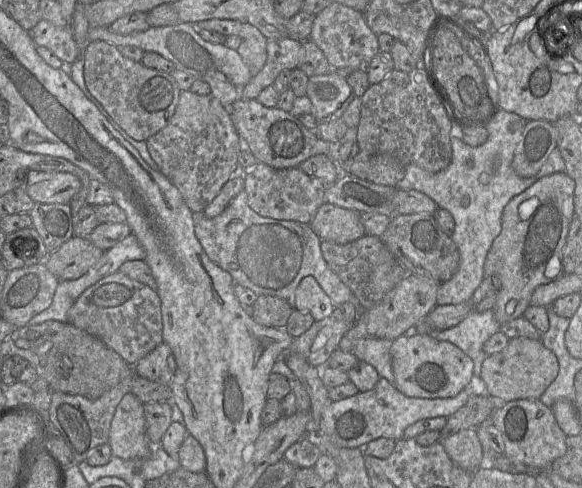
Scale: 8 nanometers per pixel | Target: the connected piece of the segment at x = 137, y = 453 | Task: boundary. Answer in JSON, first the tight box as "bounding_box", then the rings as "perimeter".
{"bounding_box":[110,392,152,460],"perimeter":[[[131,392],[116,408],[110,433],[112,455],[123,460],[147,458],[152,450],[145,434],[144,404]]]}

